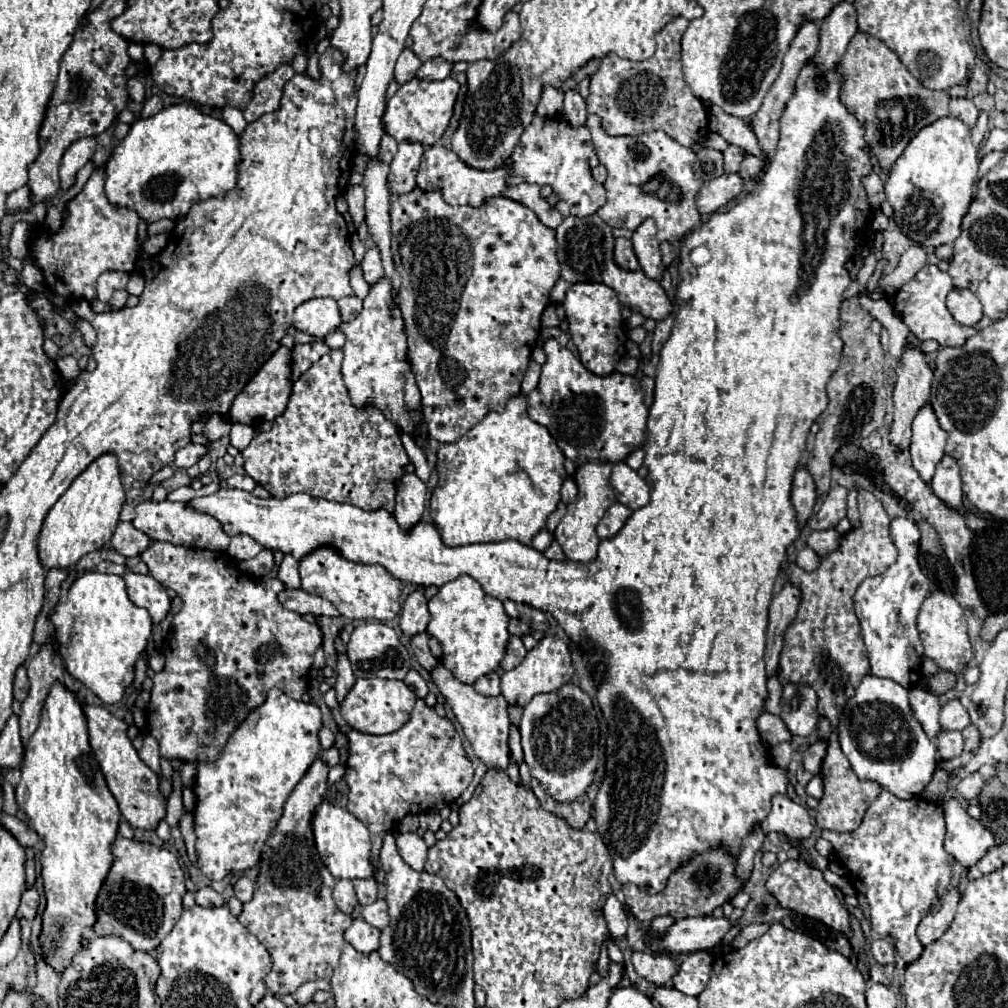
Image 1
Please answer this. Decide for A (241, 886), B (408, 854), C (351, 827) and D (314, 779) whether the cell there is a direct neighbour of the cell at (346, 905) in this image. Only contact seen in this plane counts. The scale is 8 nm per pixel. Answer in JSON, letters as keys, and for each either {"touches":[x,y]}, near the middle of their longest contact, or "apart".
{"A":"apart","B":"apart","C":{"touches":[345,878]},"D":{"touches":[335,902]}}

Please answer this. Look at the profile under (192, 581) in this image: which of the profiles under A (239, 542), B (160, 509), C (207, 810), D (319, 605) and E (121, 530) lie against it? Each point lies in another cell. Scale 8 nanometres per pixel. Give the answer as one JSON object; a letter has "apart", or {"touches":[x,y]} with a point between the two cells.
{"A":{"touches":[232,556]},"B":{"touches":[188,547]},"C":{"touches":[245,718]},"D":{"touches":[284,605]},"E":{"touches":[145,548]}}

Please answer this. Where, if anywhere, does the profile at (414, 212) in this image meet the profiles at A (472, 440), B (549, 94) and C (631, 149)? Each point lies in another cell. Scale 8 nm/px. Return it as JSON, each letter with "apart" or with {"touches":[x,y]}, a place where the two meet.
{"A":{"touches":[482,419]},"B":"apart","C":"apart"}

